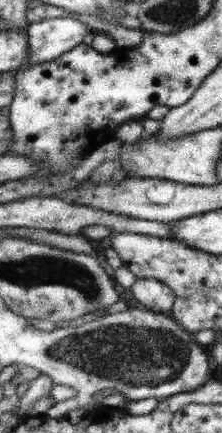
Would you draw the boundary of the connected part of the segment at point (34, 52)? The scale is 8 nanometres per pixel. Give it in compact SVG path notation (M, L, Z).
M46 18L42 22L32 22L28 24L26 28L26 34L28 34L28 64L24 68L30 68L30 66L38 66L42 62L54 62L54 58L58 58L60 54L66 54L70 50L74 50L74 46L82 44L82 38L86 36L86 28L82 22L78 20L72 20L72 18Z

